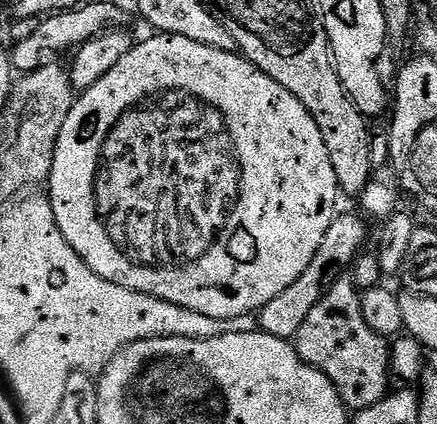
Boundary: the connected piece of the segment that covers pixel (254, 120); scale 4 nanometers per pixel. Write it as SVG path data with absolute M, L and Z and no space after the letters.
M156 33L151 37L153 39L148 39L145 43L137 42L133 45L130 53L126 53L126 57L122 57L122 61L118 61L118 65L114 65L114 69L110 69L110 73L106 73L106 77L102 77L102 81L98 81L98 85L83 92L73 102L70 113L66 117L66 125L62 125L62 133L58 137L54 165L46 184L46 194L54 209L54 221L58 225L58 229L62 229L62 237L66 237L66 241L70 241L70 249L74 249L74 253L78 253L78 257L82 257L86 266L94 269L94 273L98 273L98 277L102 277L106 281L114 281L114 285L122 285L126 289L134 289L138 293L146 293L150 297L158 297L162 301L170 301L174 305L182 305L182 309L194 309L194 313L202 313L205 317L229 319L258 313L267 303L274 301L274 297L278 297L278 293L282 293L282 289L294 285L294 281L298 281L298 277L302 277L302 273L306 273L306 265L310 265L310 261L314 261L314 253L318 253L318 245L322 245L322 237L326 237L326 229L330 229L330 225L336 220L338 214L336 199L341 198L340 186L334 177L334 165L330 165L330 153L326 153L326 141L322 141L322 133L316 122L308 117L306 105L302 105L298 101L298 97L287 94L284 88L277 87L275 81L269 79L266 73L255 70L243 55L222 53L218 49L209 47L197 47L194 41L190 41L190 37L163 33Z

